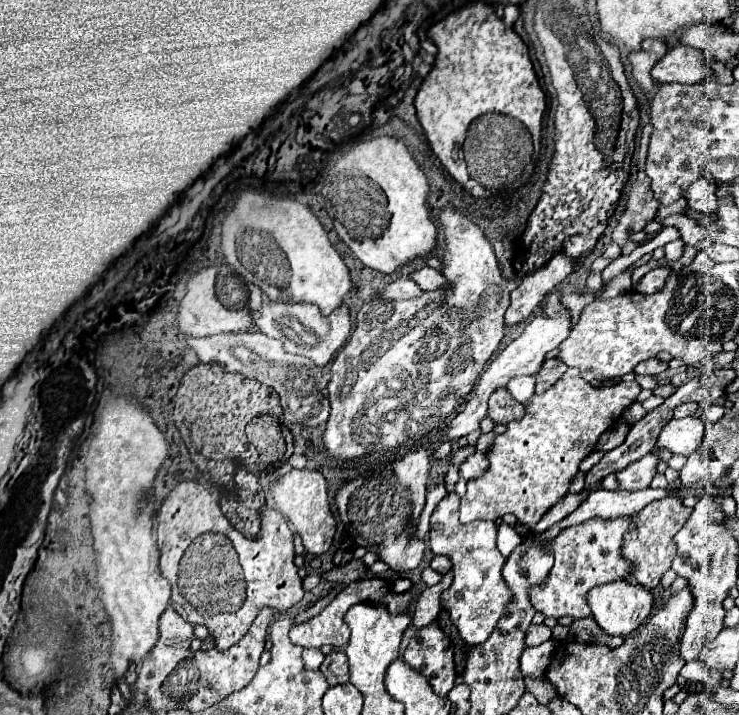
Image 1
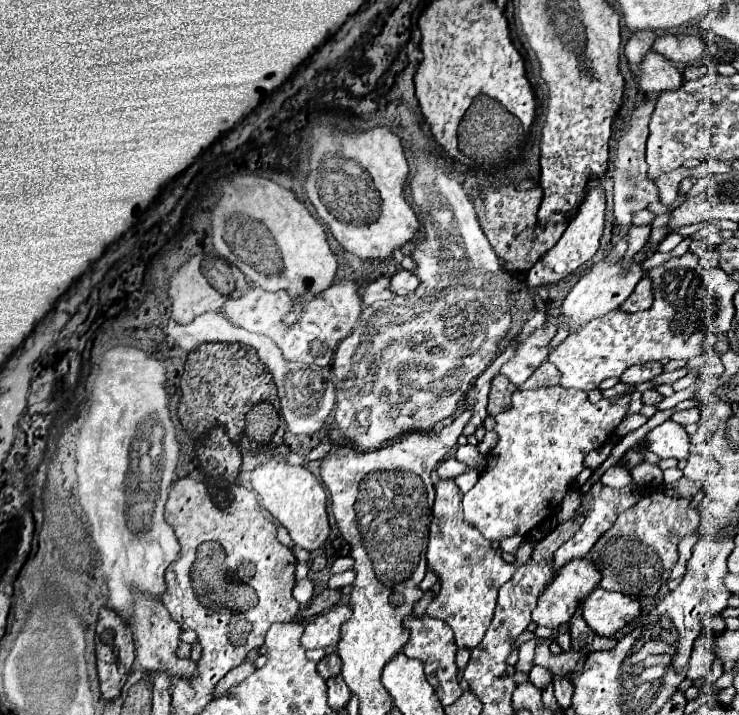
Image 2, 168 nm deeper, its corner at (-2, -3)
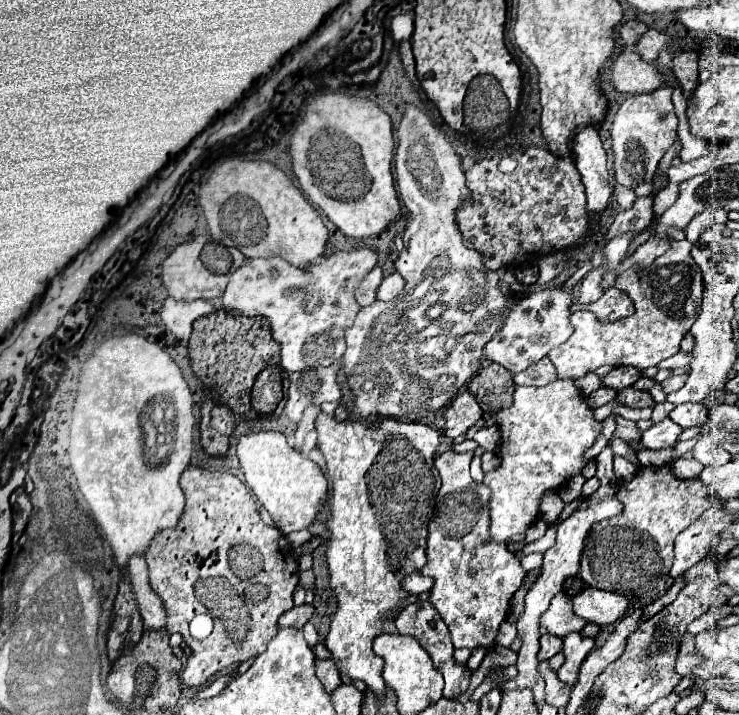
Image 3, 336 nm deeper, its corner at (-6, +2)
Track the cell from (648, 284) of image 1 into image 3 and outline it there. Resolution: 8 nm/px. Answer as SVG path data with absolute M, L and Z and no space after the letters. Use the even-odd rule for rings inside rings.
M608 288L596 302L592 304L572 304L570 307L571 312L575 312L584 308L596 314L596 318L604 320L604 322L616 322L620 318L628 318L632 312L634 312L634 306L632 306L632 300L622 294L620 290L616 288Z

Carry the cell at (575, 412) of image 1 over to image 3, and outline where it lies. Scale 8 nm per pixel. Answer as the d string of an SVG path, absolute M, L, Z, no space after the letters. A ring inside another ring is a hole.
M554 380L544 388L516 388L514 404L500 410L496 420L502 432L502 464L484 476L484 484L492 490L490 536L496 542L506 542L510 536L526 532L538 518L544 492L556 490L556 486L580 474L582 454L594 444L600 424L592 418L592 408L588 408L572 380Z

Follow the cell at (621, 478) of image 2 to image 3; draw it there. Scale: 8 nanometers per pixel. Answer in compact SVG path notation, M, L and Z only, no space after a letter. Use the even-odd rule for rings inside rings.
M614 456L614 474L616 474L616 480L620 482L626 482L626 480L632 480L638 472L638 466L634 466L630 460L622 458L622 456Z

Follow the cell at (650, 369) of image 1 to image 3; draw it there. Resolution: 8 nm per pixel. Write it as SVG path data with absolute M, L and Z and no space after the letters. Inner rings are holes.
M618 366L614 368L610 374L606 374L604 378L600 378L602 386L606 388L614 388L614 390L622 390L626 386L632 386L636 380L640 378L640 370L632 368L632 366Z

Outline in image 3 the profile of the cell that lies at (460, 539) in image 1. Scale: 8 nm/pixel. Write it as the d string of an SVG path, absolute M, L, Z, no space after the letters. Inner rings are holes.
M446 450L436 456L434 466L440 472L442 488L436 496L436 508L434 516L428 522L428 544L426 544L426 566L420 570L422 576L434 578L434 586L430 588L430 602L446 622L454 648L488 648L492 646L498 628L502 620L506 620L510 612L510 600L512 594L520 588L520 582L524 580L526 572L520 566L520 560L506 548L506 544L498 544L490 538L490 514L488 514L488 498L490 490L484 484L478 484L470 476L470 462L474 458L474 452L454 452Z

